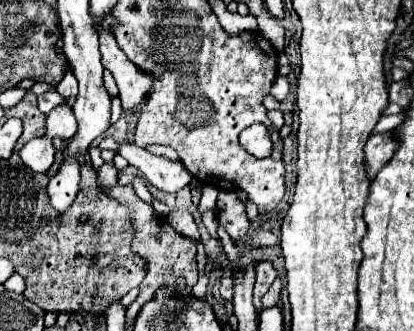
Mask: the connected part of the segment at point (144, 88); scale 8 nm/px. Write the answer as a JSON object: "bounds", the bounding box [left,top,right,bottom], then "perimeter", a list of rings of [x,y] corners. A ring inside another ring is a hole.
{"bounds":[96,21,152,115],"perimeter":[[[104,21],[96,23],[96,31],[100,35],[102,63],[114,75],[116,85],[120,89],[122,109],[126,115],[134,115],[152,85],[152,77],[140,75],[140,71],[126,59],[126,55],[118,49],[114,35],[110,31],[106,31]]]}

